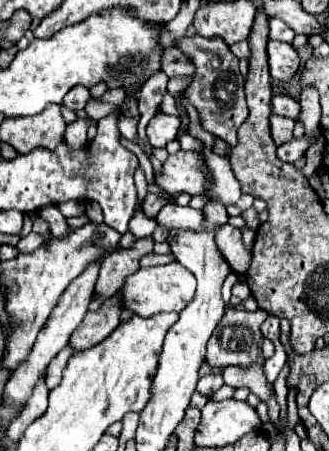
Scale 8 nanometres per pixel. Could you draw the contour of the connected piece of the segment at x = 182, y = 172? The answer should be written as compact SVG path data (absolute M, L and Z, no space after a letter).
M186 150L170 154L164 162L164 172L156 176L156 184L172 196L178 192L188 192L192 196L202 194L206 186L206 166L202 154Z

